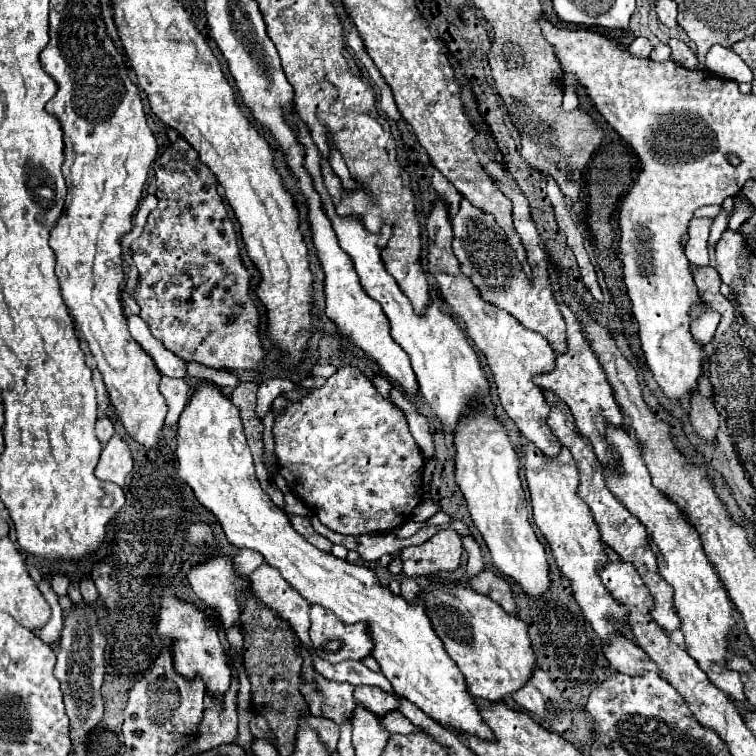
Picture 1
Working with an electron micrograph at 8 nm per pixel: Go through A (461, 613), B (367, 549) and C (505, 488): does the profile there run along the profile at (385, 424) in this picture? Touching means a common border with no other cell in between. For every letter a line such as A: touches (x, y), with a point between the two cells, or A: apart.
A: apart
B: touches (349, 534)
C: apart

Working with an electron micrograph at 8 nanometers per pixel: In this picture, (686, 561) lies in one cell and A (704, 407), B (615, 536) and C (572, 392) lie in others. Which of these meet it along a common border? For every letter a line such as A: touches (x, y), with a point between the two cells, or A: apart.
A: apart
B: touches (648, 543)
C: touches (612, 449)

